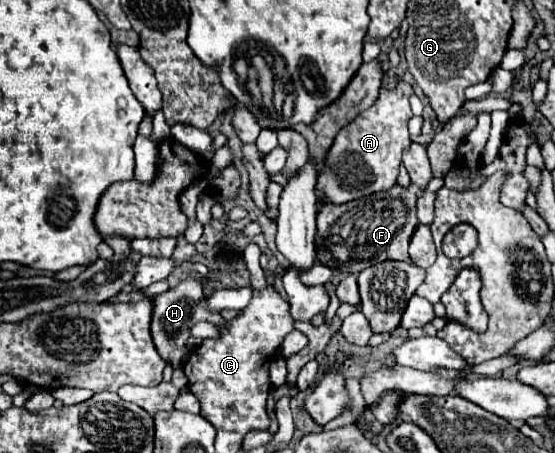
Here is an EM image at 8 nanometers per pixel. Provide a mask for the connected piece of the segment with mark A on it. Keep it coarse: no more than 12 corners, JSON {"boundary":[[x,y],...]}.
{"boundary":[[408,82],[340,130],[318,196],[344,204],[396,184],[412,144]]}

